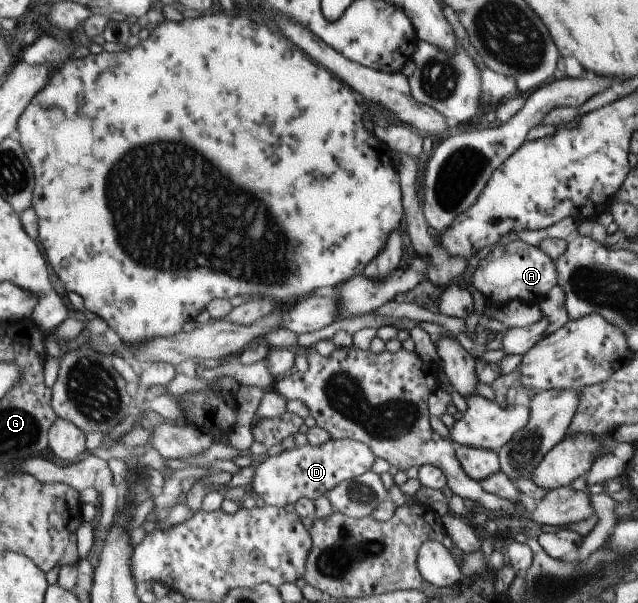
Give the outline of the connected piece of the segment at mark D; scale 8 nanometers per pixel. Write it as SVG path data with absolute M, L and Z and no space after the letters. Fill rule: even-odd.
M331 439L319 446L311 446L307 443L273 456L266 453L263 457L257 459L257 462L253 465L253 477L247 488L254 498L259 497L265 505L275 506L275 508L283 508L285 504L294 504L301 497L314 501L320 496L326 496L327 492L333 486L337 486L339 482L359 476L365 471L371 471L374 458L375 456L368 446L354 440Z

